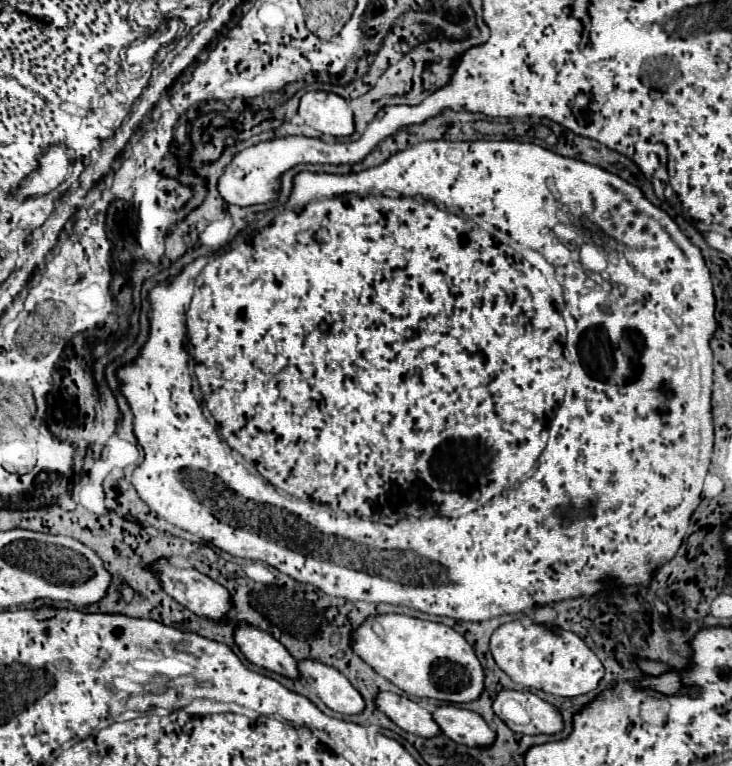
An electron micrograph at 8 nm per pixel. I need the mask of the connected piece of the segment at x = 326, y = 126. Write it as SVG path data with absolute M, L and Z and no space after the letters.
M309 90L300 99L297 114L312 129L329 138L347 138L354 133L352 111L336 93L324 90Z

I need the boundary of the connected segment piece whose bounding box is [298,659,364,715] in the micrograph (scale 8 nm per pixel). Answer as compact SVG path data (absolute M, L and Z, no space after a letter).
M298 661L300 677L318 693L322 703L332 711L354 715L364 709L362 695L350 685L350 681L334 667L320 661Z

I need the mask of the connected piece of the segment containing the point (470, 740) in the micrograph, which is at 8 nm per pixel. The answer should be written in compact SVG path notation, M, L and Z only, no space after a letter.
M440 705L432 713L440 731L456 743L470 747L486 747L494 741L494 731L490 725L474 711L462 709L458 705Z

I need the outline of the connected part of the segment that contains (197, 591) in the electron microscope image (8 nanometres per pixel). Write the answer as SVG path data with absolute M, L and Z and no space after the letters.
M160 557L152 565L148 565L148 569L158 577L162 589L172 599L176 599L180 605L184 605L186 609L190 609L196 615L202 615L202 617L208 617L208 619L220 619L230 609L230 595L228 595L228 591L222 585L218 585L216 581L212 581L210 577L206 577L200 571L192 569L192 567L190 569L178 569L174 565L170 565L168 557Z

